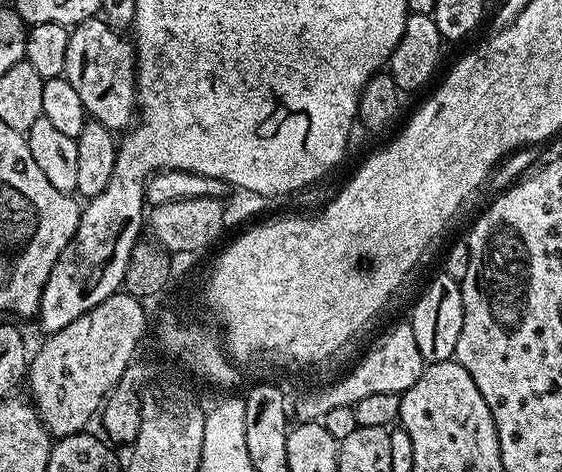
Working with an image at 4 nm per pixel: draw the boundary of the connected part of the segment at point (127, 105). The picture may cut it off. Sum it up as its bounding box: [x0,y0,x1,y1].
[63,16,137,115]

